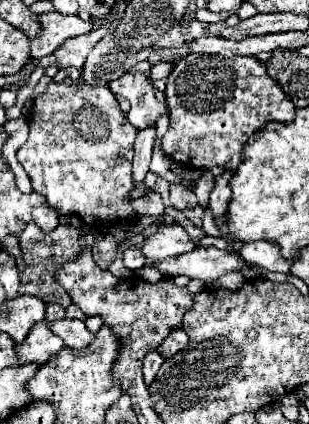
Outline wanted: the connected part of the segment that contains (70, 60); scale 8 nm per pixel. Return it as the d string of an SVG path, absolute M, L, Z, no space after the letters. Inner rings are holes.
M117 23L111 25L111 27L101 27L93 33L87 33L87 35L79 35L79 37L73 37L73 39L67 39L67 43L63 43L61 47L61 59L57 61L59 67L77 67L81 69L89 51L107 35L107 33L113 33L117 29Z

